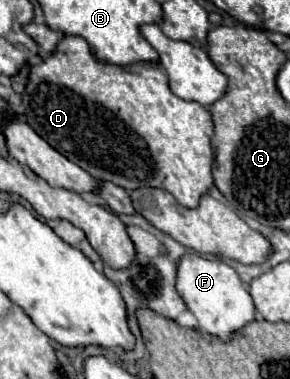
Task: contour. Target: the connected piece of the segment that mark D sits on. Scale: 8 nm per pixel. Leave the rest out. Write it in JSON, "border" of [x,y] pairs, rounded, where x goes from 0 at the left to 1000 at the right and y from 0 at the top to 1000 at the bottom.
{"border":[[[221,95],[221,106],[200,116],[193,137],[145,164],[145,174],[110,174],[103,179],[103,216],[90,227],[90,243],[76,248],[83,269],[83,311],[90,322],[110,332],[110,343],[152,364],[186,396],[200,396],[214,412],[228,412],[234,422],[248,422],[255,433],[269,433],[276,443],[290,443],[317,470],[331,475],[359,475],[359,480],[393,480],[400,491],[455,507],[476,496],[559,496],[572,507],[586,507],[628,544],[641,549],[676,549],[690,522],[703,512],[717,512],[717,501],[738,491],[738,470],[731,470],[731,433],[738,433],[738,401],[731,401],[731,354],[738,354],[738,322],[731,322],[731,301],[717,296],[710,280],[683,274],[683,269],[641,269],[628,259],[614,259],[586,227],[579,227],[579,201],[566,190],[566,179],[552,179],[545,169],[524,164],[483,164],[462,174],[393,174],[393,169],[366,169],[345,164],[338,153],[324,153],[303,111],[276,95]]]}

